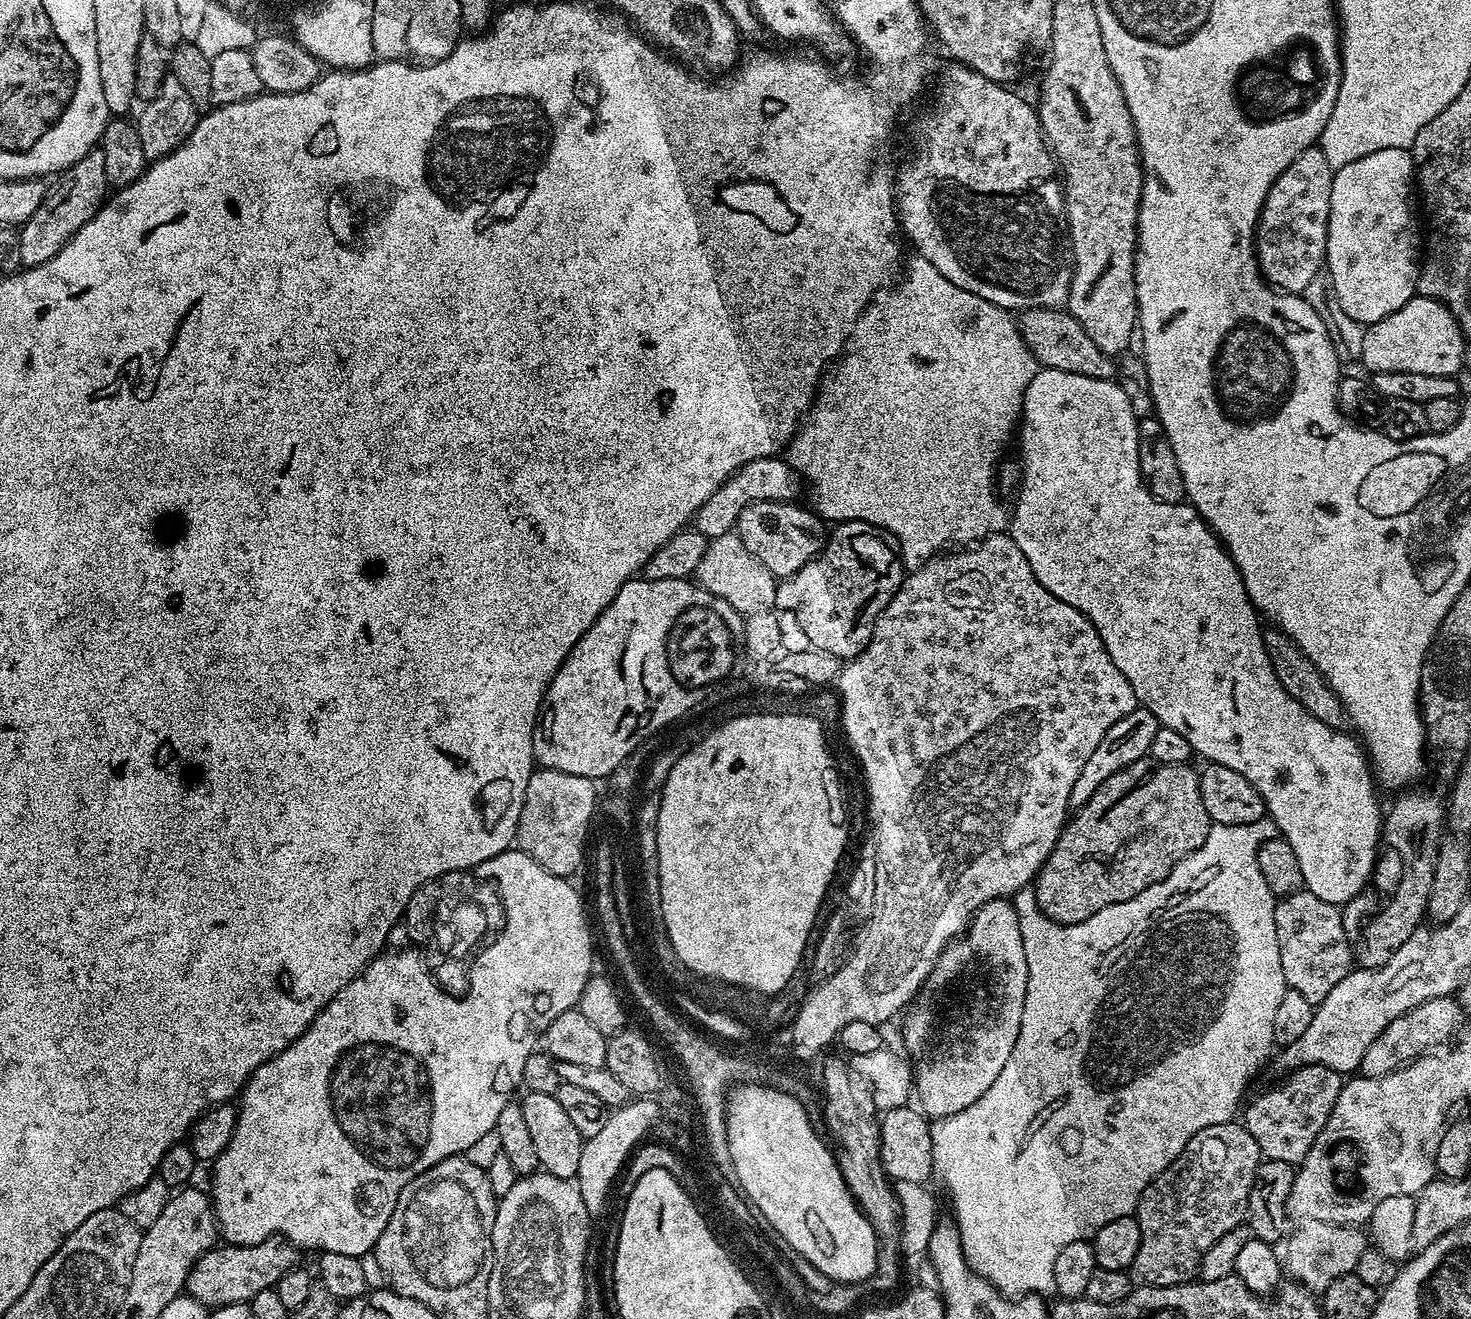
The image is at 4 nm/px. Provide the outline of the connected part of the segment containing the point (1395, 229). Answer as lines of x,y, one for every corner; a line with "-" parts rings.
1391,148
1390,150
1374,150
1374,154
1366,154
1366,158
1358,158
1358,162
1350,162
1350,166
1335,169
1330,190
1330,222
1326,238
1326,276
1332,279
1332,288
1336,291
1336,300
1340,308
1352,320
1357,320
1360,326
1367,326
1386,318
1386,314
1394,314
1406,302
1417,295
1416,277
1418,275
1418,252
1416,256
1416,224
1412,221
1412,208
1408,203
1414,200
1414,165
1412,153
1406,148

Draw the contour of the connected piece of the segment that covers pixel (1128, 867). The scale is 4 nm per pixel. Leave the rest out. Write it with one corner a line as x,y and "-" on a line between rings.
1151,758
1139,760
1128,768
1110,774
1110,778
1106,778
1106,782
1102,782
1102,786
1098,786
1098,790
1086,802
1086,806
1077,808
1071,813
1070,819
1060,832
1054,850
1048,855
1046,862
1036,874
1034,899
1036,905
1042,910
1042,914
1046,914
1056,924
1077,924
1098,914
1098,910
1106,910
1106,906
1114,906
1118,902
1126,902
1138,894
1142,894
1142,890
1162,882
1162,878
1166,878
1170,874
1170,870
1174,870
1174,866
1178,866
1178,862
1182,862
1182,858
1186,858
1191,852
1200,851
1202,842
1206,842
1206,834
1212,829
1213,821
1203,805
1199,780
1197,769
1192,769
1192,766
1188,764
1160,764

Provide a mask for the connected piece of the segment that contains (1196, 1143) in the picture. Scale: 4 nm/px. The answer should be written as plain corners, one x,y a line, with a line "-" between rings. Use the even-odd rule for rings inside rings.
1229,1122
1198,1130
1182,1154
1178,1154
1178,1158
1174,1158
1174,1162
1170,1162
1170,1166
1166,1166
1166,1170
1150,1181
1146,1190
1142,1190
1136,1203
1134,1215
1142,1230
1142,1242
1138,1242
1138,1254
1134,1254
1130,1269
1133,1285
1165,1288
1189,1283
1199,1273
1202,1254
1210,1250
1222,1234
1230,1234
1230,1230
1245,1223
1250,1190
1261,1159
1258,1142
1247,1132
1243,1123

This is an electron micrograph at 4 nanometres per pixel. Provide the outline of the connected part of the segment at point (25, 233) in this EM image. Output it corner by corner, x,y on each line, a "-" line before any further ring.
99,146
87,152
74,166
65,168
48,184
48,193
46,198
42,198
42,206
30,214
26,223
19,225
20,241
18,242
18,254
20,262
24,268
33,268
42,266
42,262
50,262
70,242
70,238
98,210
103,206
106,197
109,195
110,185
106,178
106,162
102,162
102,150

